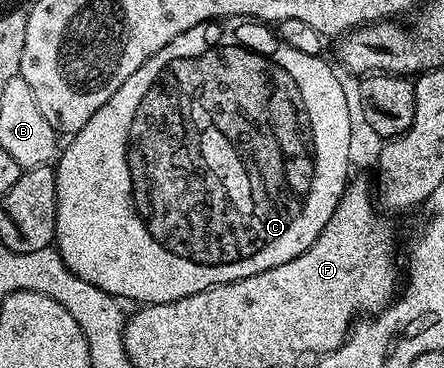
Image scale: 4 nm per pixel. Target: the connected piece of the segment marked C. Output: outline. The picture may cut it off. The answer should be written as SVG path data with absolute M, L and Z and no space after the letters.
M207 22L172 38L160 54L152 54L152 58L84 122L81 130L69 137L70 145L61 149L53 165L56 174L54 244L72 274L123 301L138 300L139 305L163 304L176 298L188 298L188 294L200 294L200 290L217 284L272 270L312 246L328 218L332 218L351 175L350 100L345 86L334 73L333 63L330 65L322 56L292 50L292 46L266 28L269 27L262 22Z

